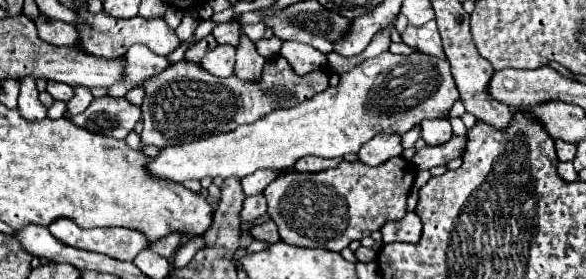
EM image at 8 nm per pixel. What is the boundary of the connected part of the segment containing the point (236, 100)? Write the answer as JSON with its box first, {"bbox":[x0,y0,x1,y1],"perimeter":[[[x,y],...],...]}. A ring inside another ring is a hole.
{"bbox":[143,56,329,148],"perimeter":[[[271,56],[265,60],[263,76],[257,82],[243,82],[237,76],[215,78],[199,64],[179,62],[171,64],[161,74],[149,78],[145,88],[143,110],[143,146],[155,144],[159,148],[179,142],[191,142],[195,138],[207,138],[211,134],[223,134],[235,130],[241,124],[251,124],[271,110],[297,106],[329,86],[329,74],[323,70],[297,76],[283,56]]]}

